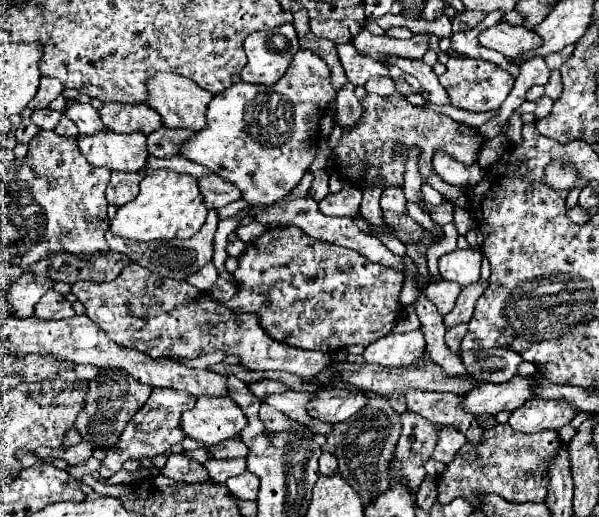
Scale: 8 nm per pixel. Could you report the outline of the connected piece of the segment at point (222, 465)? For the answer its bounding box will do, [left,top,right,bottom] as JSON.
[203,458,245,484]

